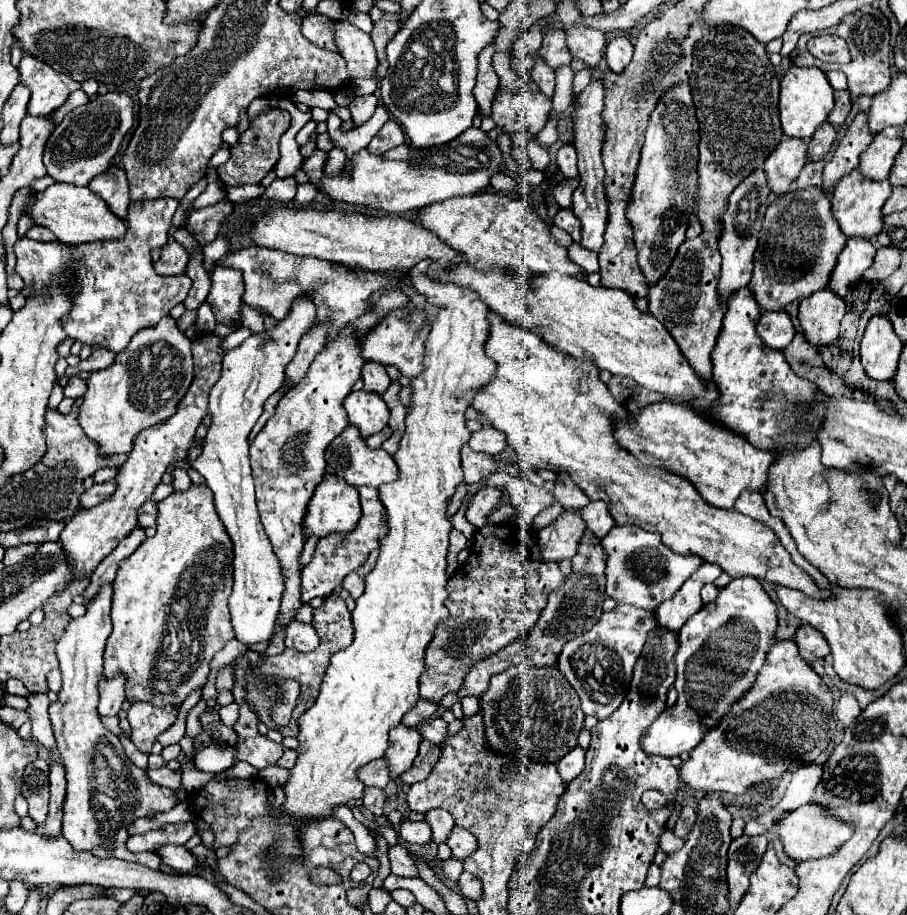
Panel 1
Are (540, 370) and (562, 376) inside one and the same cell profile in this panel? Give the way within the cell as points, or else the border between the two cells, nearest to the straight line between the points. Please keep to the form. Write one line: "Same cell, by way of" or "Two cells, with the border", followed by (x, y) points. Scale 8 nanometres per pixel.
Same cell, by way of (551, 374)

